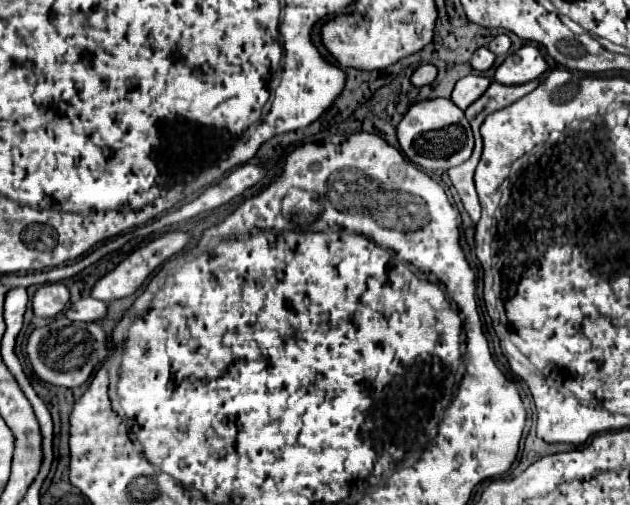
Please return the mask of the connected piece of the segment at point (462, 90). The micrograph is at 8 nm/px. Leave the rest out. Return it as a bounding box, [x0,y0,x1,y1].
[452,75,492,109]

